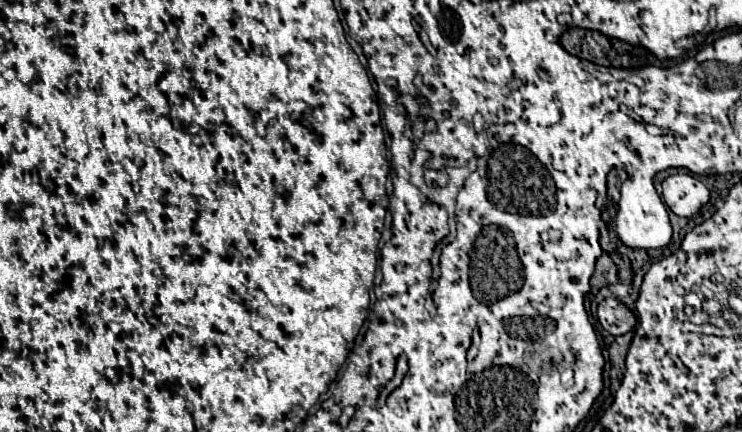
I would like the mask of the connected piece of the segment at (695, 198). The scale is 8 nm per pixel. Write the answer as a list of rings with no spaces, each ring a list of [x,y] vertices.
[[[680,172],[662,182],[662,198],[676,216],[692,216],[710,200],[710,192],[698,178]]]

